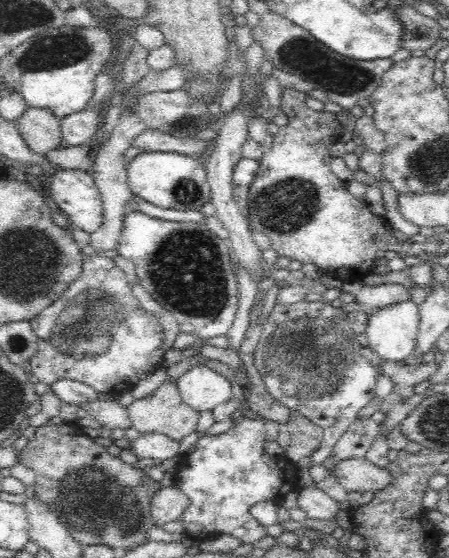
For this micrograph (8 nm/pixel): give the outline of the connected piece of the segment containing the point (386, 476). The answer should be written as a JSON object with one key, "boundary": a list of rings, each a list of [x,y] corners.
{"boundary":[[[367,458],[342,461],[334,467],[331,474],[337,477],[347,492],[377,493],[392,482],[392,475],[387,467],[379,467]]]}

